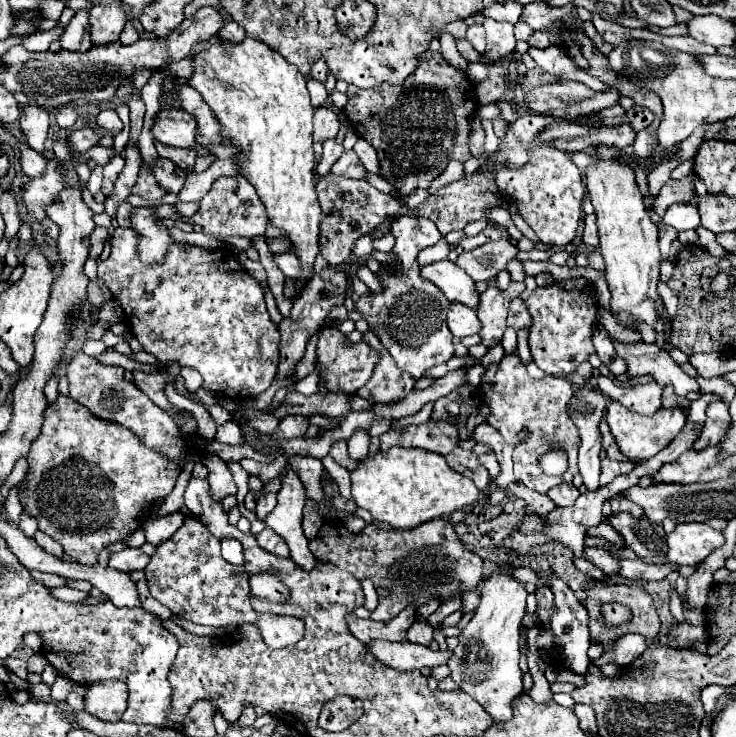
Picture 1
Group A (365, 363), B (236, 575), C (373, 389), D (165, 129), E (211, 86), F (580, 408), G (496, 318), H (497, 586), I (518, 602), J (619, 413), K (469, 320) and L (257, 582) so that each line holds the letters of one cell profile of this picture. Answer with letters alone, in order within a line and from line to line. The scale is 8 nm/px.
A
B
C
D
E
F
G
H I
J
K
L

